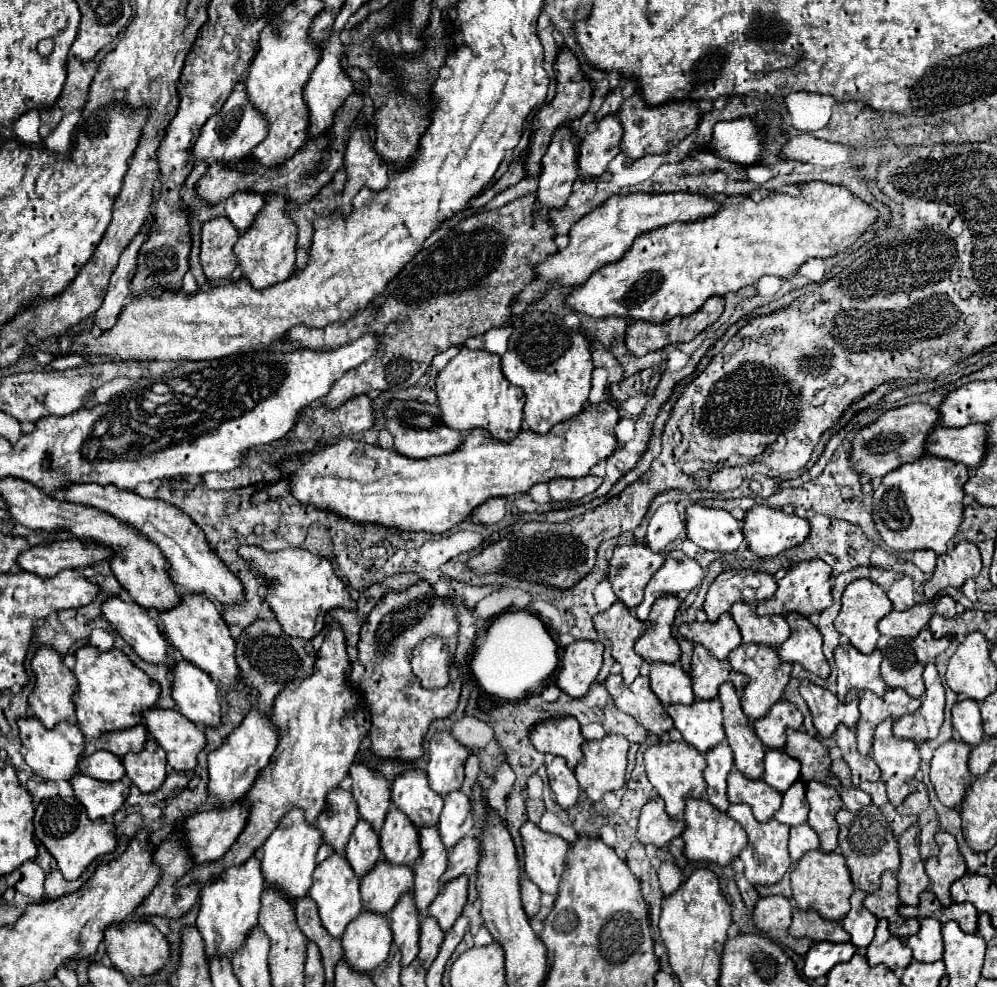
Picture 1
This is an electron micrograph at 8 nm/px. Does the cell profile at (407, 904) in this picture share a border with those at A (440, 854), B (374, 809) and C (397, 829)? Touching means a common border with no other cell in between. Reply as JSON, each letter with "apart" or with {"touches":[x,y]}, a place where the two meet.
{"A":{"touches":[415,905]},"B":"apart","C":"apart"}

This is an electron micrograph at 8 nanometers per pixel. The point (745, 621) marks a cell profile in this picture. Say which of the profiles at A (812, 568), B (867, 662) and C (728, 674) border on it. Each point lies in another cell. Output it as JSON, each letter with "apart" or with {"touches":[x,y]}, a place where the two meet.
{"A":{"touches":[767,615]},"B":"apart","C":"apart"}

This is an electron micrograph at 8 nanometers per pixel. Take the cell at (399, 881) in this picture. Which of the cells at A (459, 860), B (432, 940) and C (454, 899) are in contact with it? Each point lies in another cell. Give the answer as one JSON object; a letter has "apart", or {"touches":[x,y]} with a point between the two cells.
{"A":"apart","B":"apart","C":"apart"}

